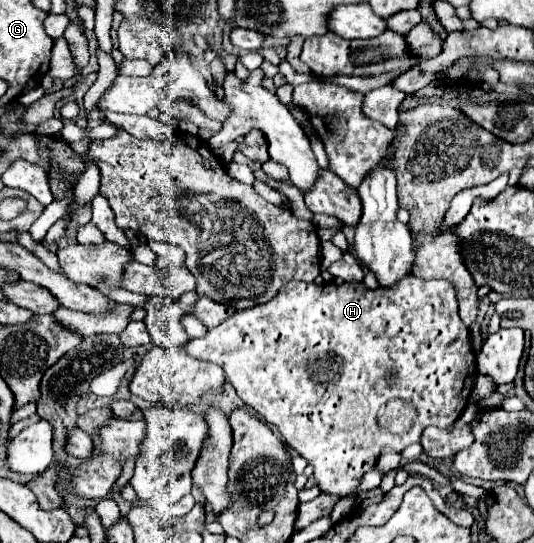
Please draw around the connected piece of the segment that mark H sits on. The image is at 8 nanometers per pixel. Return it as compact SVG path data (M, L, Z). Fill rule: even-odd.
M413 274L393 290L367 290L361 282L323 286L289 282L271 302L235 312L211 328L207 336L187 340L181 350L191 358L221 366L237 396L265 422L277 426L285 442L313 466L317 486L337 496L357 492L365 472L375 468L385 448L401 452L421 440L425 426L451 426L467 408L477 378L469 328L457 314L453 286L445 280L421 280ZM391 398L407 400L417 408L413 428L399 436L381 432L377 426L379 410Z

